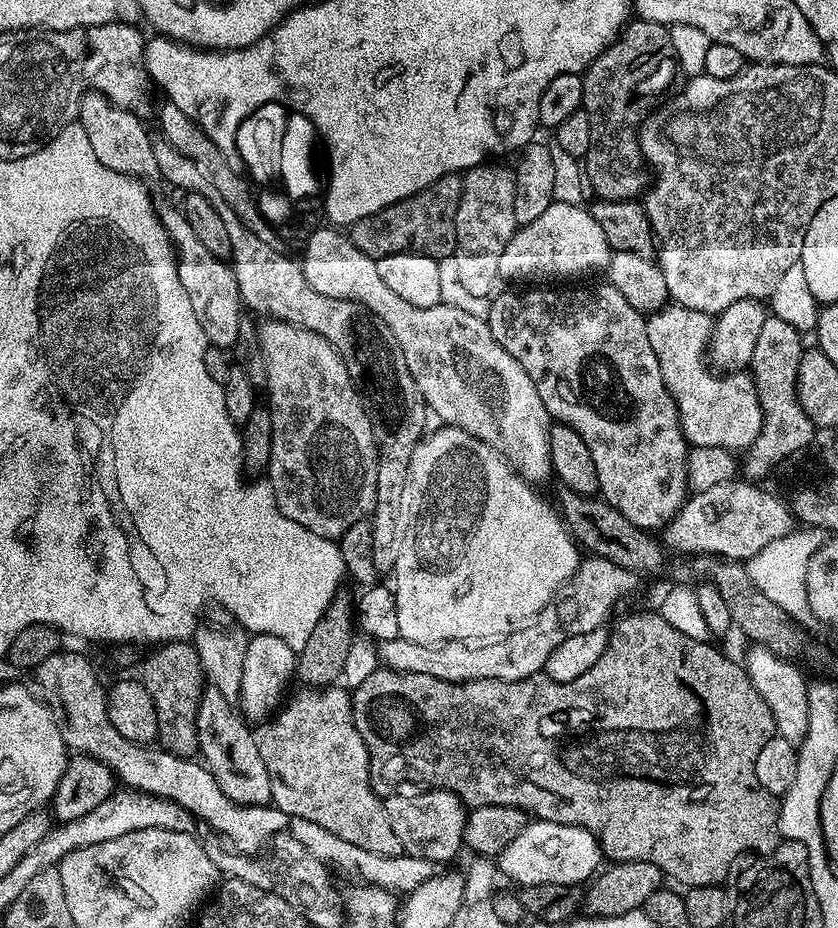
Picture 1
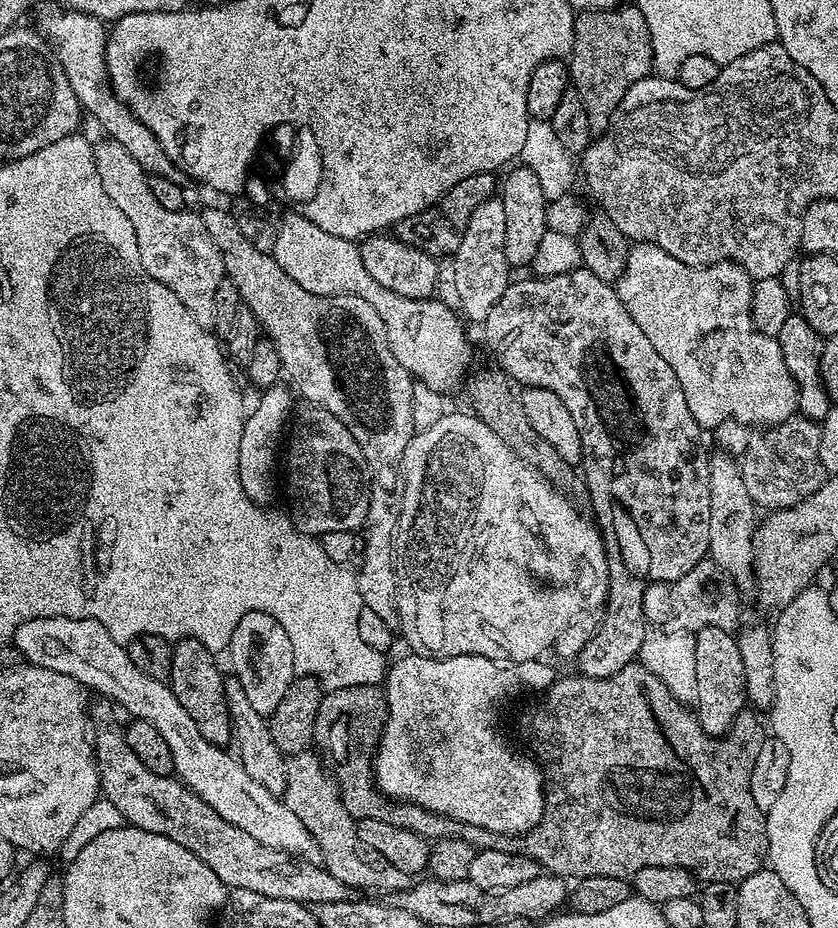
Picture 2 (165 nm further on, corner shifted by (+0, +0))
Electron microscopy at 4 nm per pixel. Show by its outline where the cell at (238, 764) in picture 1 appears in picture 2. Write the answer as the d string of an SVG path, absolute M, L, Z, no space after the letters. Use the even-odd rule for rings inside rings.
M194 638L177 640L172 644L172 662L170 683L174 698L182 702L186 714L190 714L194 726L202 733L202 738L211 744L228 746L233 743L232 719L226 706L226 694L224 693L225 673L220 673L216 665L217 657L202 642Z

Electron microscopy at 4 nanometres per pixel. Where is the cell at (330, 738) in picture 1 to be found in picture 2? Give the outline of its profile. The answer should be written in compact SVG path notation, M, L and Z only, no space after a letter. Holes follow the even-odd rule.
M315 751L300 752L288 760L288 781L282 799L286 806L290 806L290 810L294 810L294 814L298 814L302 826L310 830L322 856L324 852L323 867L334 874L338 882L352 890L384 888L387 884L397 884L395 887L400 890L409 887L409 876L400 872L398 866L390 866L381 860L378 850L367 848L360 841L356 833L356 820L348 812L347 804L342 802L335 779L326 771L321 757Z

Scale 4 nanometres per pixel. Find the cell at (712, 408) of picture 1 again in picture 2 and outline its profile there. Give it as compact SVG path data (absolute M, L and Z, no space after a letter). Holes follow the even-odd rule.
M637 243L629 247L628 261L614 287L626 314L638 322L642 334L650 338L654 350L666 358L666 366L674 370L686 394L686 406L694 414L701 429L714 430L726 419L736 419L749 426L771 426L797 415L800 407L798 386L782 358L782 350L774 336L762 334L752 321L752 290L754 281L739 264L725 262L695 268L678 262L674 254L666 254L653 244Z

